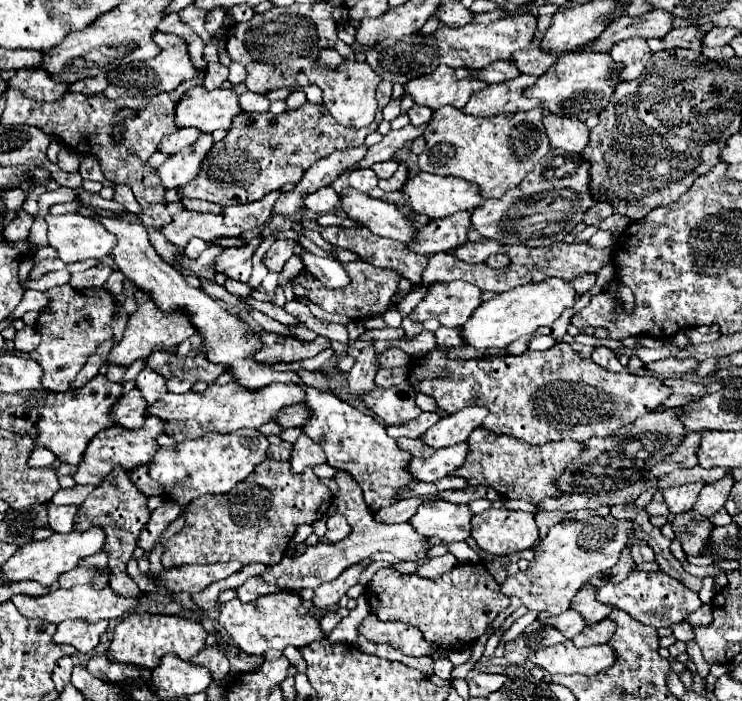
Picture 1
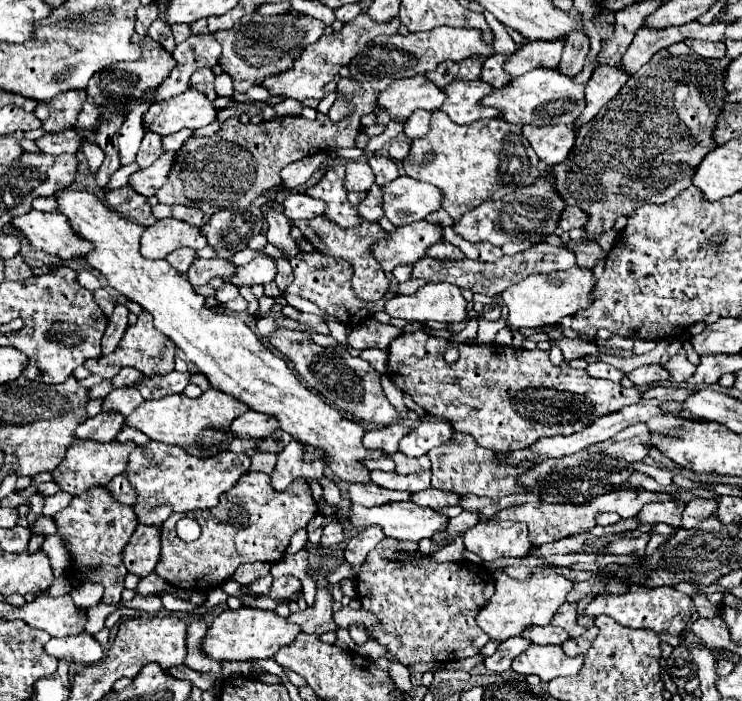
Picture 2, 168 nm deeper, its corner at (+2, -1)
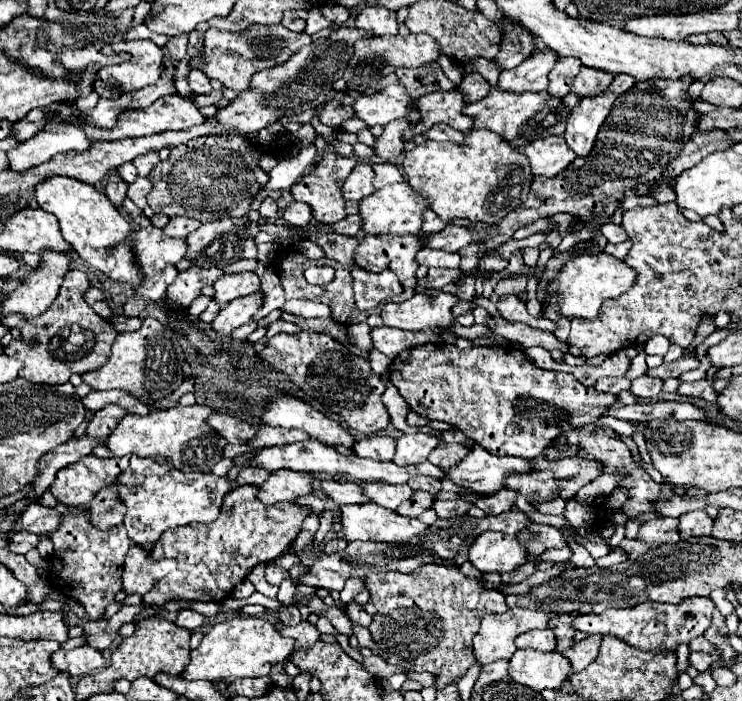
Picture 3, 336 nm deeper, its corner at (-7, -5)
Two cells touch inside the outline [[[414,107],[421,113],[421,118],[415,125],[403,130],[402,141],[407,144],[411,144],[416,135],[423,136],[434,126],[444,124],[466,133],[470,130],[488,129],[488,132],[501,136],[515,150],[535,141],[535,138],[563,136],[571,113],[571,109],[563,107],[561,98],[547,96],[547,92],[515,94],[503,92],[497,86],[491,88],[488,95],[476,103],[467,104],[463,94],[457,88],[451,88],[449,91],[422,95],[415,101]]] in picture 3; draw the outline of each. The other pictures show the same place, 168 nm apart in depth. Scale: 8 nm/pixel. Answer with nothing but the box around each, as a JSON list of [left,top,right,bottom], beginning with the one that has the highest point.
[[463,86,571,150],[402,88,473,144]]

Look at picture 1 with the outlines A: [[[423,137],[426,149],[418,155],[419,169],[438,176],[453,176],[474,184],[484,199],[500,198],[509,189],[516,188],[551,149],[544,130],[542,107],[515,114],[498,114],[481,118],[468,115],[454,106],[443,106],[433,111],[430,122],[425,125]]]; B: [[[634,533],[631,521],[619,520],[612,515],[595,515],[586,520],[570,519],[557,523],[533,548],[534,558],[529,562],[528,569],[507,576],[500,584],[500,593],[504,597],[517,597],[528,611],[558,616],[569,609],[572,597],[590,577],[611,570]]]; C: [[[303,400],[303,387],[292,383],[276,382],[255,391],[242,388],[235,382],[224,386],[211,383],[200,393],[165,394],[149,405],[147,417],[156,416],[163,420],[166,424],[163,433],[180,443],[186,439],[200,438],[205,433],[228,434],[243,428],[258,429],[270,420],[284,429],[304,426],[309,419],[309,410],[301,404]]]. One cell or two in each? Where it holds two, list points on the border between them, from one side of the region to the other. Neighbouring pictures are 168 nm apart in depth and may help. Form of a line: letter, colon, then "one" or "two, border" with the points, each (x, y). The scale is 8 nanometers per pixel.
A: one
B: one
C: two, border (300, 403), (294, 403), (282, 408), (273, 419)

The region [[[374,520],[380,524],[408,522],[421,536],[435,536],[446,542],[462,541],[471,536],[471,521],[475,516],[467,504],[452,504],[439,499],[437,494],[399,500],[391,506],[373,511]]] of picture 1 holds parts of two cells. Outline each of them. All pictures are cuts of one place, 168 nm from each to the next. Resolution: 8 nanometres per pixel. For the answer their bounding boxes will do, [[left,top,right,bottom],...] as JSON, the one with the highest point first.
[[373,494,439,524],[408,499,473,542]]

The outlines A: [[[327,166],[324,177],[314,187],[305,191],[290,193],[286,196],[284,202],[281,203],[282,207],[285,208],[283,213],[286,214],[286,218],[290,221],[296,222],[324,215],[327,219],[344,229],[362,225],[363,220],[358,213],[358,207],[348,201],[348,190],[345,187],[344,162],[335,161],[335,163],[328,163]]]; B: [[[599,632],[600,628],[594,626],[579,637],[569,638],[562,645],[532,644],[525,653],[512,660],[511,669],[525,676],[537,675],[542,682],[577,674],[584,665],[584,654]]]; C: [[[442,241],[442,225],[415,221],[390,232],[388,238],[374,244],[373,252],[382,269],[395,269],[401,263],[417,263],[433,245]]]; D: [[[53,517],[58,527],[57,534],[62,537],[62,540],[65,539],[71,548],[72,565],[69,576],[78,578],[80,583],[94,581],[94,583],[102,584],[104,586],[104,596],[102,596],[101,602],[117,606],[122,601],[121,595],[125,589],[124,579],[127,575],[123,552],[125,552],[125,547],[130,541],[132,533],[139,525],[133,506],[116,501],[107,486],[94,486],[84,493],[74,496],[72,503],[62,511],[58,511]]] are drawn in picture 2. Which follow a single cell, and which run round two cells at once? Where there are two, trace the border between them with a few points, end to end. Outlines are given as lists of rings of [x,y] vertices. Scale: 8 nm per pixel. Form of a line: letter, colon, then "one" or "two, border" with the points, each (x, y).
A: two, border (304, 192), (318, 198), (325, 205), (324, 214)
B: two, border (562, 645), (561, 648), (568, 655), (583, 654)
C: one
D: one

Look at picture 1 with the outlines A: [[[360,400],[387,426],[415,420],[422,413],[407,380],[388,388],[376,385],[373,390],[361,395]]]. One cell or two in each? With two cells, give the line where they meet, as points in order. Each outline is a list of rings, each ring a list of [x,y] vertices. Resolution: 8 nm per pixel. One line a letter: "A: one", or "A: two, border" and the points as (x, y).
A: one

